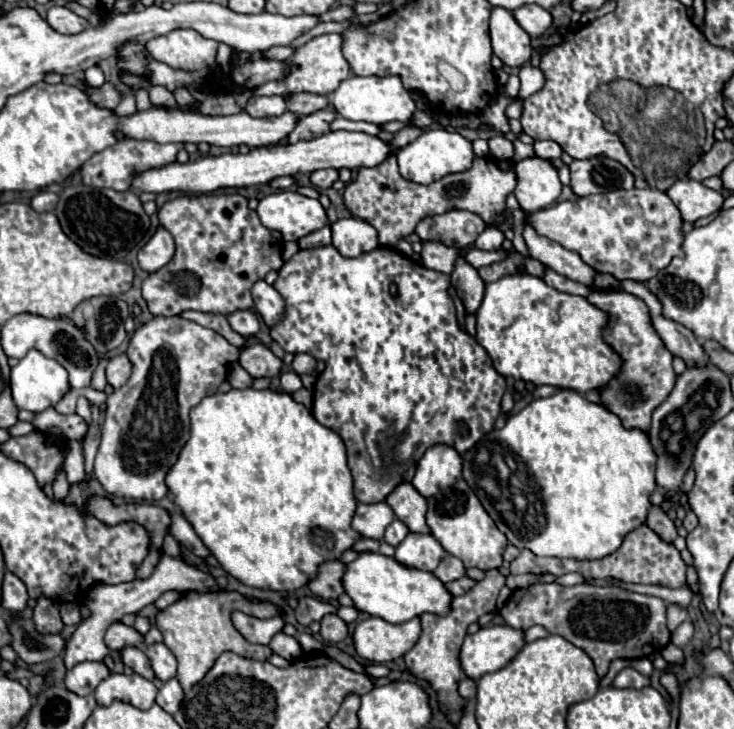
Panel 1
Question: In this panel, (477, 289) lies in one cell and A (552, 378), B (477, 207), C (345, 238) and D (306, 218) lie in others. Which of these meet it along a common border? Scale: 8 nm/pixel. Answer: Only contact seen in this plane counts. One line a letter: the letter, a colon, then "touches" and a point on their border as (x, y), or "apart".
A: touches (481, 298)
B: apart
C: apart
D: apart

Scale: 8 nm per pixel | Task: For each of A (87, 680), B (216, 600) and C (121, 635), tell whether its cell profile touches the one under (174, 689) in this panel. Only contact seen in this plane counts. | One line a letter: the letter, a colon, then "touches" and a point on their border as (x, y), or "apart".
A: apart
B: touches (180, 684)
C: apart

